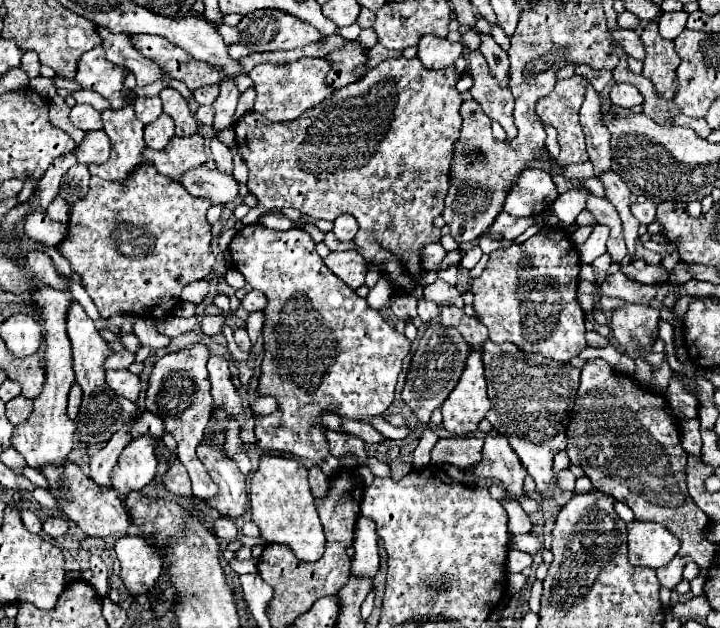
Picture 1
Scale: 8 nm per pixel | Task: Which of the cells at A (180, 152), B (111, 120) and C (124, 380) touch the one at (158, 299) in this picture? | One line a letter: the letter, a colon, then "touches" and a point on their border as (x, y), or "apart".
A: touches (158, 170)
B: touches (118, 182)
C: apart

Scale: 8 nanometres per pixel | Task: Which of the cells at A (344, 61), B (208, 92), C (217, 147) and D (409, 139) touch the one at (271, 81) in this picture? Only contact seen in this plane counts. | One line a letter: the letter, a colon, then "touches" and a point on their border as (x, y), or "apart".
A: touches (326, 74)
B: apart
C: apart
D: touches (295, 118)

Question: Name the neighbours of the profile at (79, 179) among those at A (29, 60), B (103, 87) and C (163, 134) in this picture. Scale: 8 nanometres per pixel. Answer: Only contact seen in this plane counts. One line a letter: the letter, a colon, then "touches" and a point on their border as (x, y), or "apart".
A: apart
B: apart
C: apart

